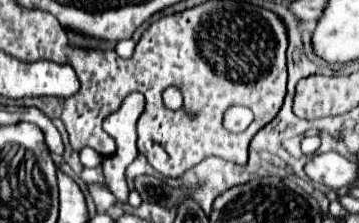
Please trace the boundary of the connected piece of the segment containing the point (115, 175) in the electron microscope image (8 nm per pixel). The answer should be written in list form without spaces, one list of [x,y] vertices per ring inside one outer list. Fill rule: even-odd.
[[[140,92],[128,94],[124,98],[122,106],[104,120],[104,130],[116,140],[118,150],[114,156],[102,160],[102,168],[108,168],[106,170],[108,190],[122,204],[128,202],[128,186],[126,186],[122,172],[138,156],[136,122],[138,122],[138,116],[140,116],[144,104],[146,104],[146,100]]]

